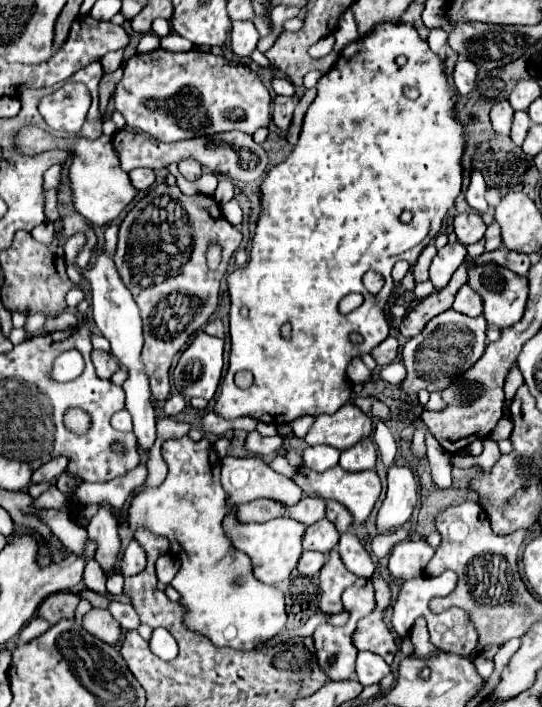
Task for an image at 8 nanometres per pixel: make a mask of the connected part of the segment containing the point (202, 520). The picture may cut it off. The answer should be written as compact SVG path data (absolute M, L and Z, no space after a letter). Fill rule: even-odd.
M187 436L165 440L161 452L169 474L159 488L147 488L137 494L129 508L129 528L133 532L149 530L167 538L171 554L179 556L181 568L171 586L181 596L179 604L185 608L183 624L187 630L209 638L219 648L253 650L285 628L283 592L277 586L259 582L253 576L251 558L229 544L223 520L229 514L237 514L237 504L227 502L227 492L221 486L219 456L211 440L193 442Z

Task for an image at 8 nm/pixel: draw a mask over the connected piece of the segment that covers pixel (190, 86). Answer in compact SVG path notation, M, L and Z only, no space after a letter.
M157 48L147 54L131 56L123 66L123 78L115 88L115 108L125 116L127 126L139 128L157 140L173 142L187 140L193 136L207 136L227 130L255 132L261 126L269 126L271 120L271 98L261 78L243 62L201 52L197 48L189 52L167 52Z

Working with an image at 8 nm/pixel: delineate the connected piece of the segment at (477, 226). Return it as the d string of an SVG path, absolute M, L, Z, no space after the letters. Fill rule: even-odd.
M477 212L457 214L453 226L455 226L455 234L457 234L459 242L465 244L465 246L479 242L483 238L483 234L485 234L485 228L487 228Z

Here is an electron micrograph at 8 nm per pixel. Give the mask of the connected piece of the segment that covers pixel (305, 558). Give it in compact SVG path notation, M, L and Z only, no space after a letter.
M303 552L299 564L297 564L297 570L305 576L313 576L317 574L325 564L325 554L321 552Z

